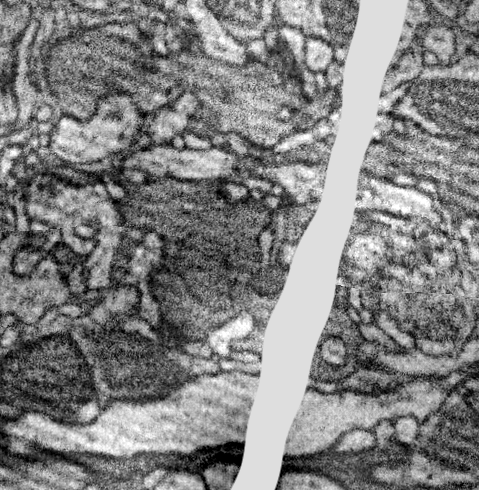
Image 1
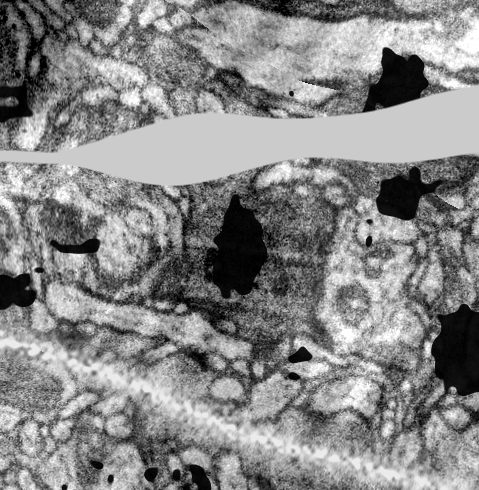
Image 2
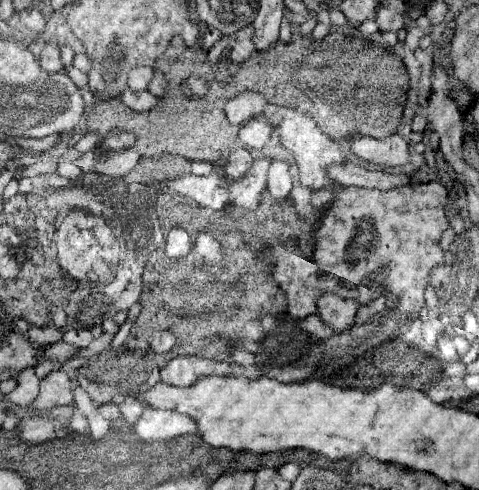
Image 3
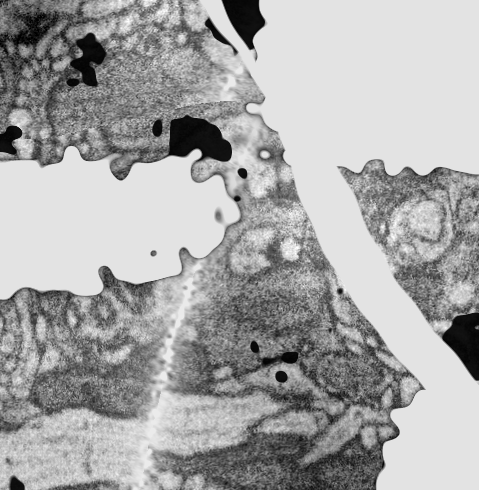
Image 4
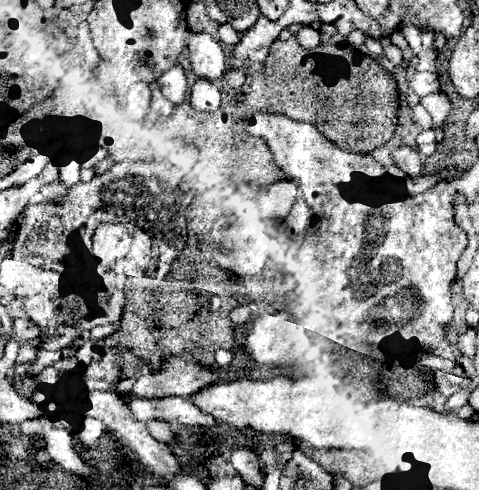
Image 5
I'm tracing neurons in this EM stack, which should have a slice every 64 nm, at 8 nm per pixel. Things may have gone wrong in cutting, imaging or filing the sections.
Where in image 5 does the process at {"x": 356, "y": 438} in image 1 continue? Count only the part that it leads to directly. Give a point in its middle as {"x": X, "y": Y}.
{"x": 181, "y": 409}

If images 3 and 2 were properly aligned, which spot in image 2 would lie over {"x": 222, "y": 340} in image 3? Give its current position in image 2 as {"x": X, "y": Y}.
{"x": 272, "y": 172}

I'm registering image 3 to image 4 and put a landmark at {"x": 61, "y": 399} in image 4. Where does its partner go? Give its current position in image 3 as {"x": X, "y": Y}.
{"x": 401, "y": 377}

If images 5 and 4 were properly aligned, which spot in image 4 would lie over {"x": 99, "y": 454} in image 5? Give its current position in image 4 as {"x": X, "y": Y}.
{"x": 363, "y": 463}

